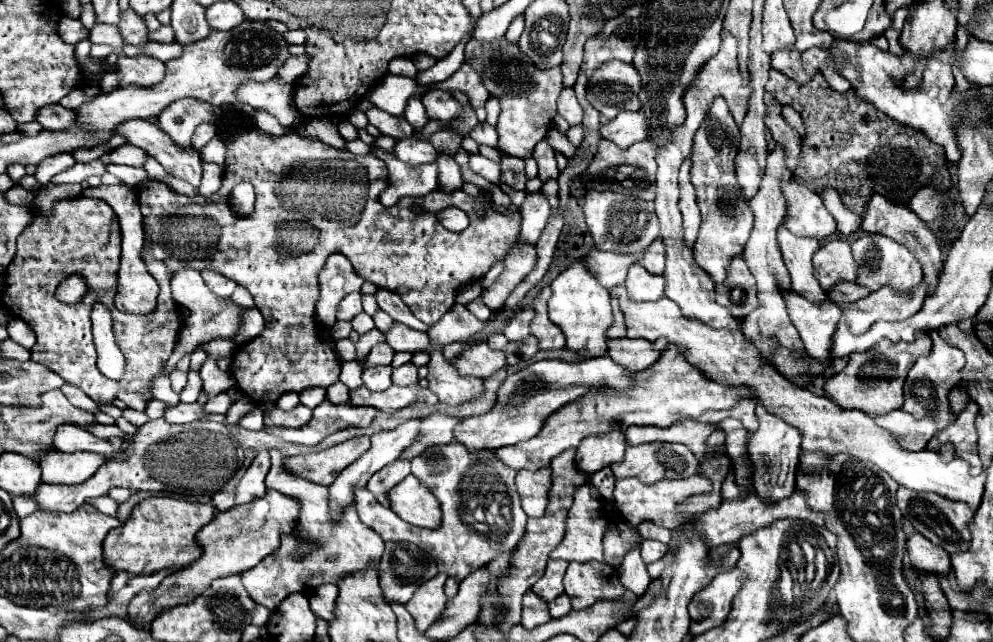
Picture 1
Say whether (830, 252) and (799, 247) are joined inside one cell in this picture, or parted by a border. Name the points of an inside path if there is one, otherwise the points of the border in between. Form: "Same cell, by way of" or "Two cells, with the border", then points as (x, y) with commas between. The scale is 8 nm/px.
Two cells, with the border (821, 242), (821, 246), (816, 250), (816, 252), (814, 252), (812, 264), (814, 267), (815, 277), (818, 279), (820, 286), (827, 293)

